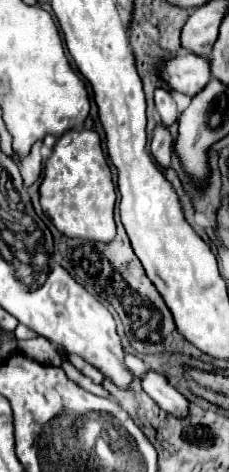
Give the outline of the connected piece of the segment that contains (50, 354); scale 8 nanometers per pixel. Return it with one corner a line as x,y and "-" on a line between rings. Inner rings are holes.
35,338
35,340
19,340
17,342
19,350
27,356
33,356
33,360
39,360
41,364
51,364
51,366
59,366
59,354
55,352
55,346
45,340
45,338

